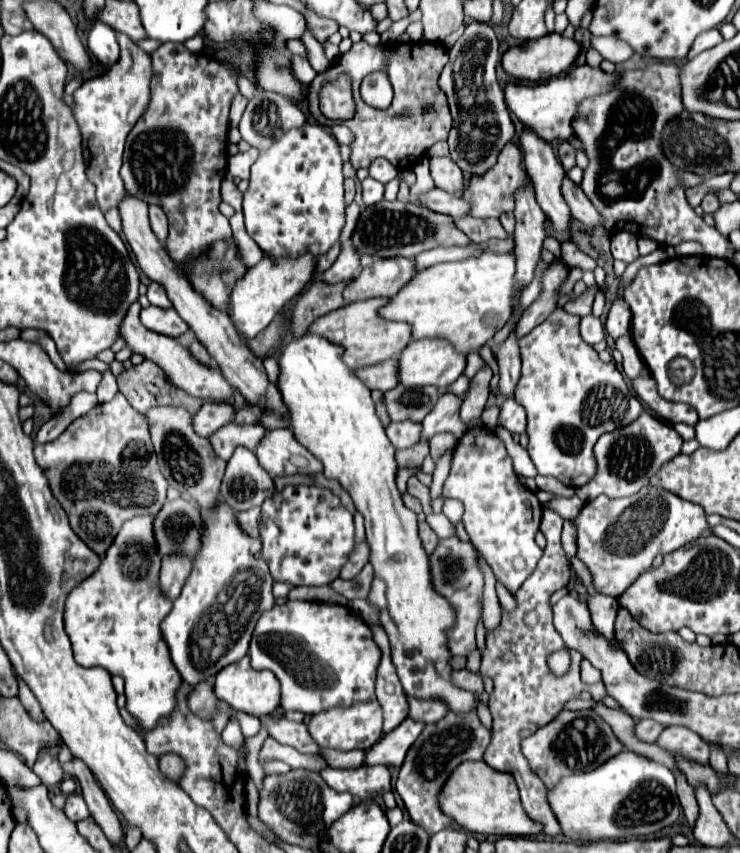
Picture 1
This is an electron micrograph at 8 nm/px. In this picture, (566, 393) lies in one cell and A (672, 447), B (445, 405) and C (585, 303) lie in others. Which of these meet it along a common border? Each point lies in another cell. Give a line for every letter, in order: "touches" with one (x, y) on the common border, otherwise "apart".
A: touches (596, 442)
B: apart
C: touches (570, 314)

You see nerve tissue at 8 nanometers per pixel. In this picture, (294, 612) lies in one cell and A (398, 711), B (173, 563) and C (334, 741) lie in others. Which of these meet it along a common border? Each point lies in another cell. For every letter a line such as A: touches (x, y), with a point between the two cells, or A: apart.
A: touches (379, 661)
B: apart
C: touches (340, 706)

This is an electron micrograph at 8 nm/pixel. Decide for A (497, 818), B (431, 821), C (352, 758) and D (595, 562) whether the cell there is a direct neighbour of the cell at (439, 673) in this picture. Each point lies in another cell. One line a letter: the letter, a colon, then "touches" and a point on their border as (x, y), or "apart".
A: apart
B: touches (462, 711)
C: apart
D: apart

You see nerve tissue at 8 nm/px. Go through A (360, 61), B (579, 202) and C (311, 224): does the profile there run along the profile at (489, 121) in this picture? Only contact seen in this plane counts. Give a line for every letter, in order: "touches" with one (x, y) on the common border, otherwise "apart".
A: touches (446, 94)
B: apart
C: apart

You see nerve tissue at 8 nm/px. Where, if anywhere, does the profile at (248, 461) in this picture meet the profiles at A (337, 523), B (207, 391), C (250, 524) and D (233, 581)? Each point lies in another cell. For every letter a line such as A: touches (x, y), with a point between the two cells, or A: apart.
A: touches (267, 496)
B: apart
C: touches (247, 509)
D: touches (228, 505)

